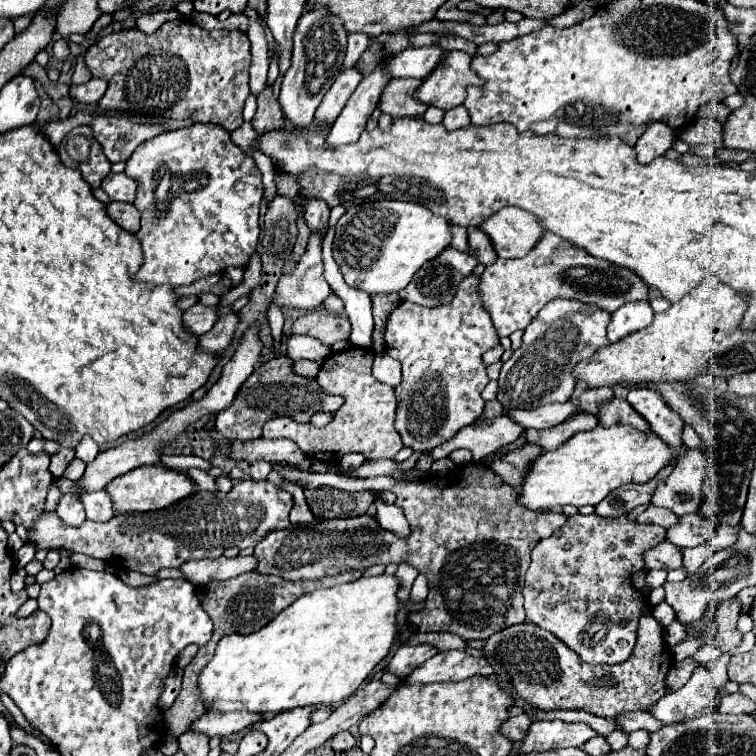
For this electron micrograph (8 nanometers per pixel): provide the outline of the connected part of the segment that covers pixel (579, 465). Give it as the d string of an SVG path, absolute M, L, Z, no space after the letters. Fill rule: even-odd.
M597 425L565 441L559 449L545 451L525 475L519 503L531 511L561 509L563 505L597 505L625 483L649 483L663 467L677 463L685 447L671 449L659 435L643 433L631 425Z

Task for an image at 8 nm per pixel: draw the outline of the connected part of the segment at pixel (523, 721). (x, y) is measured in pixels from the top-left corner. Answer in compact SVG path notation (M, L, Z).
M523 713L519 717L511 717L509 721L505 721L501 727L501 733L509 735L513 741L521 741L527 735L527 729L531 723L533 723L533 719L527 713Z

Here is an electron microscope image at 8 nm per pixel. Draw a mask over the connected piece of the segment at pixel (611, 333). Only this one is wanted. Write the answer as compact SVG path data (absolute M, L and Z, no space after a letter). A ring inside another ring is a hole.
M647 301L627 303L611 313L611 323L607 327L607 337L611 343L623 339L625 335L645 329L653 321L653 309Z

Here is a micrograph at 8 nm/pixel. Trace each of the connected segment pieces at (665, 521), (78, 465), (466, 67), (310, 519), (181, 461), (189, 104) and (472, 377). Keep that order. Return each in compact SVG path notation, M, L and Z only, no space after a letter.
M649 505L643 513L637 515L637 521L639 521L639 523L653 523L653 525L661 525L661 527L669 529L669 527L673 527L673 525L679 523L679 517L673 515L669 509Z
M73 459L73 463L65 471L65 477L67 479L81 479L83 473L85 473L85 463L79 461L79 459Z
M451 51L443 63L421 83L417 97L425 105L437 105L439 109L453 109L463 105L467 87L481 87L485 81L471 71L471 55L463 51Z
M285 483L281 485L283 489L287 489L291 495L293 495L293 509L291 509L291 523L315 523L317 517L311 513L311 509L307 507L307 501L305 501L305 495L303 495L303 489L299 485L293 485L293 483Z
M162 455L161 464L171 469L187 471L190 468L199 468L208 470L212 464L208 460L204 460L195 455Z
M189 17L163 23L155 33L145 35L139 29L127 29L99 37L83 55L91 77L109 83L107 93L99 101L101 109L127 111L135 117L167 117L167 119L193 119L201 123L217 123L227 131L243 125L243 105L249 95L249 65L251 51L249 39L241 31L205 31L189 25Z
M469 275L461 281L451 305L427 309L411 301L401 301L397 309L389 315L385 345L387 353L393 359L401 361L403 365L403 381L401 385L395 387L397 395L395 429L401 435L403 447L413 449L413 453L427 453L437 445L453 439L461 427L471 425L483 413L485 401L481 399L481 391L489 383L489 377L485 373L485 363L481 355L499 345L499 335L491 321L489 311L485 309L479 297L479 275Z

